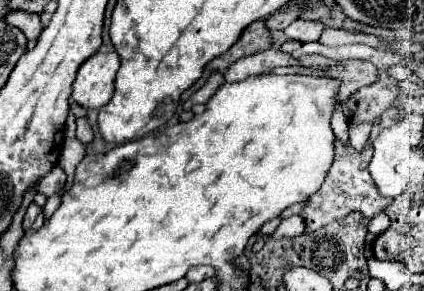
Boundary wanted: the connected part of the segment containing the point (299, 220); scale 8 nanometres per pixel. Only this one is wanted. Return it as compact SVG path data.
M289 216L289 218L285 218L283 222L281 222L281 226L275 230L275 234L273 236L297 236L297 234L301 234L305 228L303 228L303 216Z

